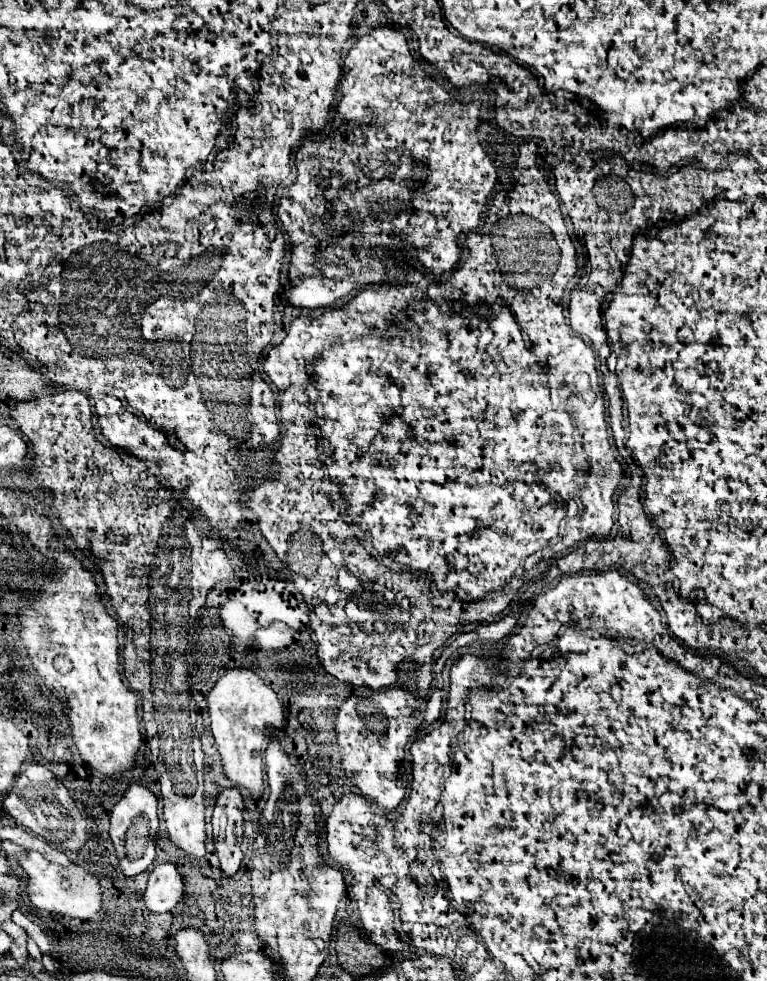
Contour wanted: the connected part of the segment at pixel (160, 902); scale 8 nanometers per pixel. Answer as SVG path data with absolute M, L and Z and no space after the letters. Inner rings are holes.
M158 864L150 872L144 902L150 912L170 912L184 896L184 876L174 864Z

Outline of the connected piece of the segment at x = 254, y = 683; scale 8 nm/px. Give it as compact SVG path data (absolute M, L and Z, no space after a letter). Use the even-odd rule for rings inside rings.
M228 668L206 694L208 700L208 716L210 730L216 738L218 752L222 756L222 764L226 776L244 786L252 798L260 798L264 792L264 762L262 754L268 744L270 732L284 728L282 704L276 698L276 692L264 684L264 680L250 668Z

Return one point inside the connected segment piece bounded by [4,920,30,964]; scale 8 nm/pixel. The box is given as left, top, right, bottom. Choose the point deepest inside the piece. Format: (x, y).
(18, 951)

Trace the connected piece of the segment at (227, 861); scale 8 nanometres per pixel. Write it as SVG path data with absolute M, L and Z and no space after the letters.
M236 786L226 788L222 794L216 796L212 828L220 868L224 874L232 876L240 868L240 860L244 856L244 800Z

